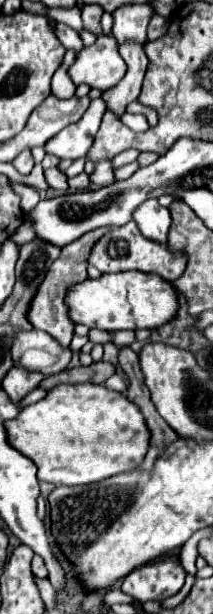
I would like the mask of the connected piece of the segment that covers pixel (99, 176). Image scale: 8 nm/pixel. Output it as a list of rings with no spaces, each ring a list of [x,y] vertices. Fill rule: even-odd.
[[[110,159],[98,161],[98,163],[96,163],[96,169],[94,169],[94,173],[92,173],[90,177],[92,177],[92,181],[94,181],[96,187],[112,185],[112,181],[116,181],[116,177],[114,177],[114,171],[112,171],[112,167],[110,167]]]

